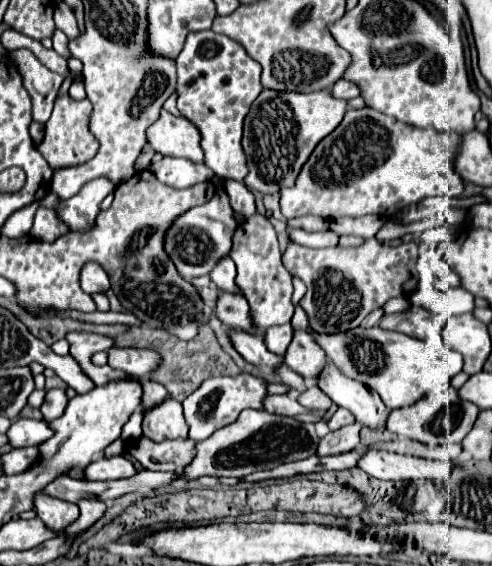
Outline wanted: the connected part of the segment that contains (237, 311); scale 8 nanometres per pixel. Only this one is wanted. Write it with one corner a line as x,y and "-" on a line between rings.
221,292
217,298
215,306
215,316
233,328
243,328
247,332
255,332
257,328
251,324
249,316
249,304
241,294
231,294
231,292

